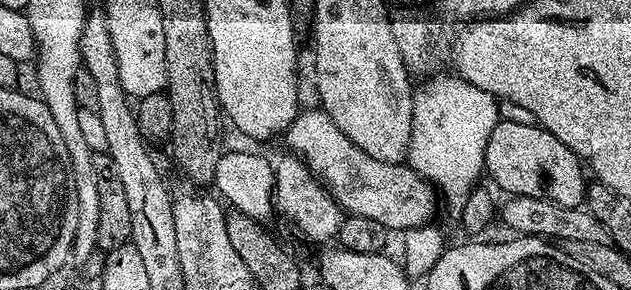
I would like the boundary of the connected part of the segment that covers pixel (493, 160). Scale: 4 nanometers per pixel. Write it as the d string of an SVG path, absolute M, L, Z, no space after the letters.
M499 121L486 145L484 169L487 177L492 177L493 184L498 189L505 190L505 195L508 196L540 196L563 206L579 206L586 198L586 181L584 182L586 170L580 157L570 148L566 148L566 144L558 140L558 136L542 129L539 124L531 126Z

